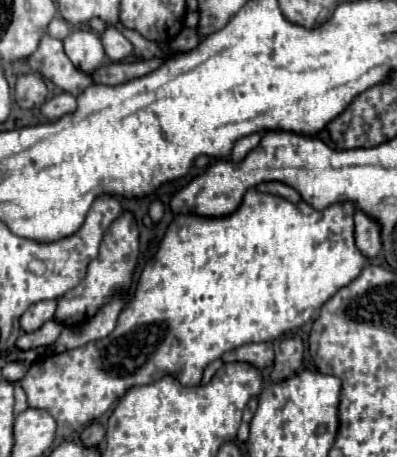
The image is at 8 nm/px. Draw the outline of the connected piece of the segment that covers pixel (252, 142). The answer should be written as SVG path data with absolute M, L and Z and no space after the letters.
M251 134L251 136L241 138L241 140L235 144L233 152L231 152L231 160L241 162L241 160L243 160L243 158L253 150L253 148L259 146L259 142L261 142L261 134Z

